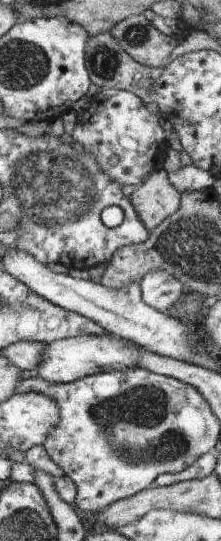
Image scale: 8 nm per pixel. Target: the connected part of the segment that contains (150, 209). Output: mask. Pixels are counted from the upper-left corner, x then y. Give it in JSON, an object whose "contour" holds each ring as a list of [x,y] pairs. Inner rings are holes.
{"contour":[[[164,169],[152,173],[129,197],[149,232],[174,215],[181,206],[180,193],[168,181],[168,172]]]}

